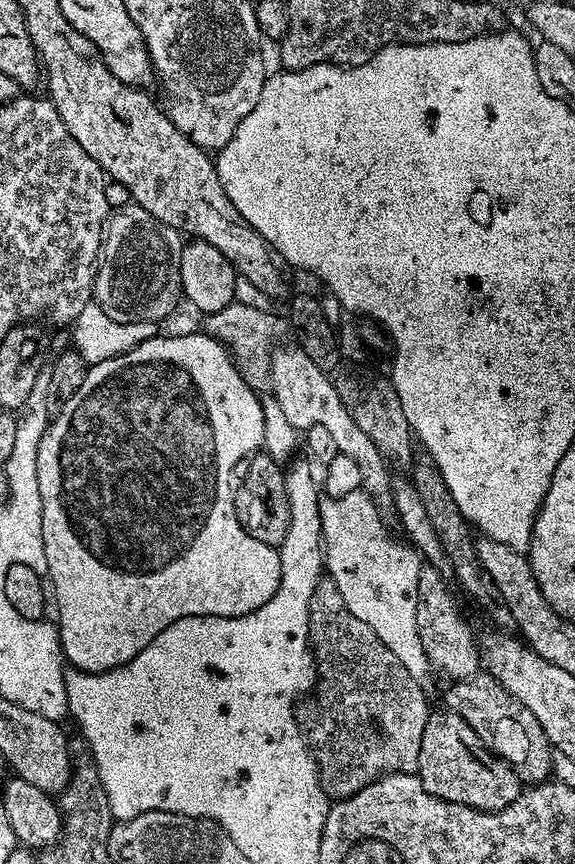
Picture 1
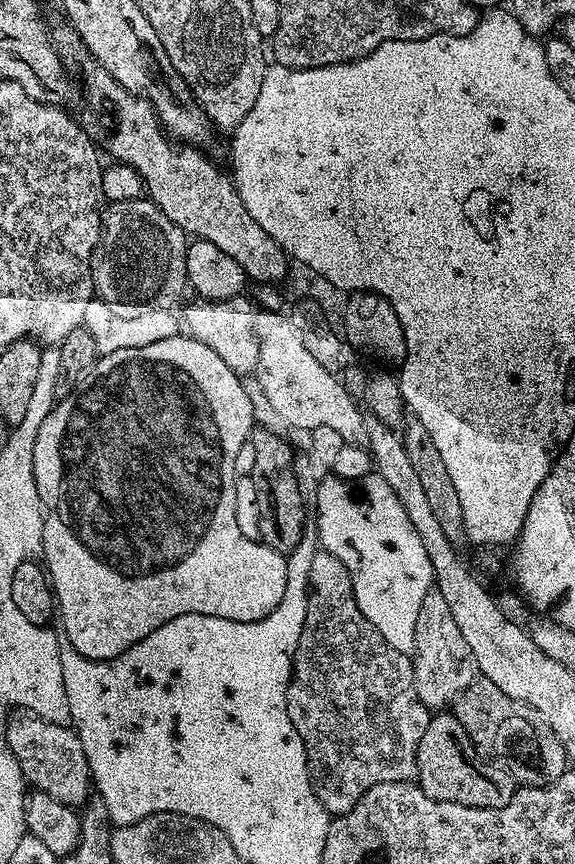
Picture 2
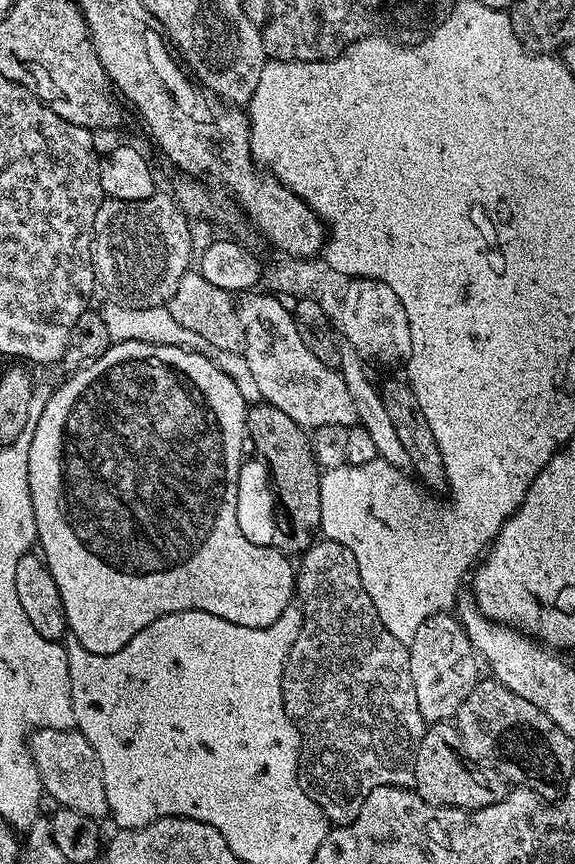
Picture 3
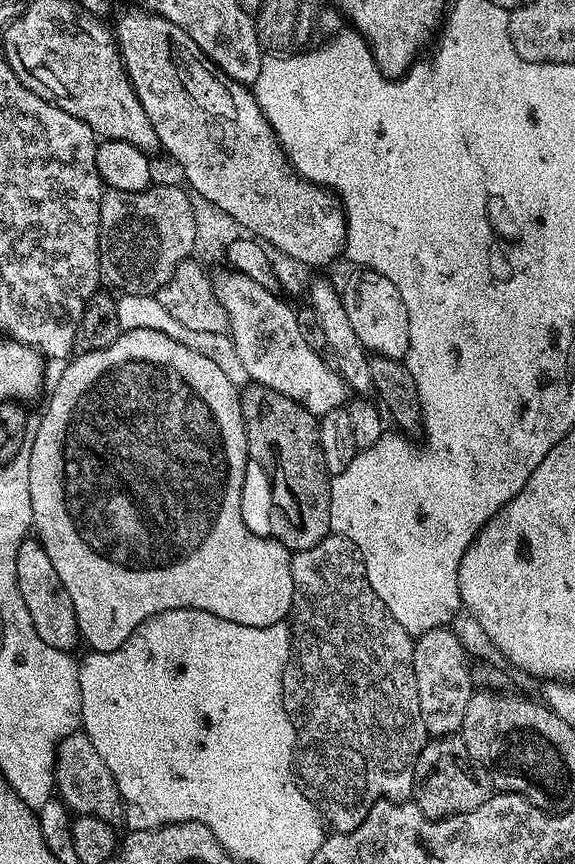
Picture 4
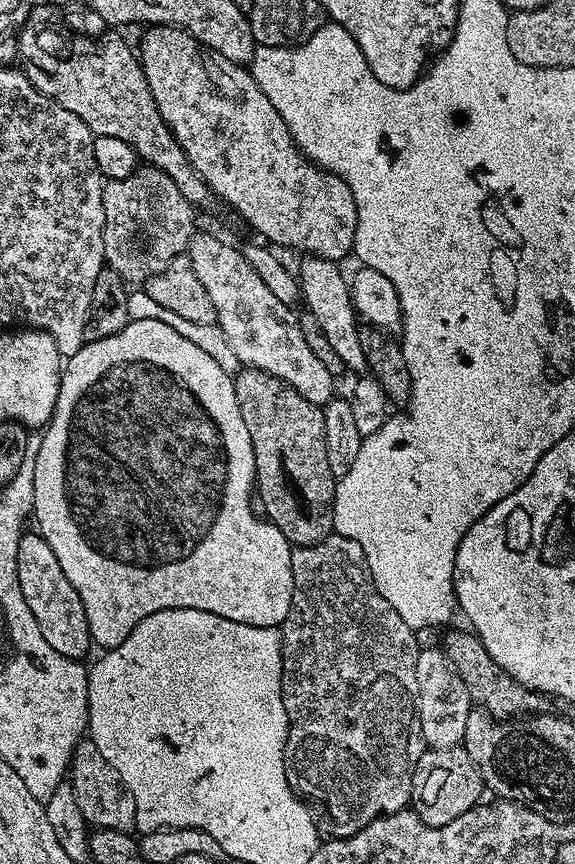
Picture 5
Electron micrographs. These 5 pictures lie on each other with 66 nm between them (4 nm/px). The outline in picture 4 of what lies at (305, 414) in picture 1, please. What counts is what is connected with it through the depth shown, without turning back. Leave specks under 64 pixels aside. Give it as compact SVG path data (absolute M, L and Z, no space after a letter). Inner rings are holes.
M225 271L212 276L212 285L218 302L228 312L228 332L238 350L238 359L246 366L249 381L273 388L317 418L335 408L344 408L345 382L335 367L321 353L310 350L302 334L298 334L296 308L250 277L238 271Z

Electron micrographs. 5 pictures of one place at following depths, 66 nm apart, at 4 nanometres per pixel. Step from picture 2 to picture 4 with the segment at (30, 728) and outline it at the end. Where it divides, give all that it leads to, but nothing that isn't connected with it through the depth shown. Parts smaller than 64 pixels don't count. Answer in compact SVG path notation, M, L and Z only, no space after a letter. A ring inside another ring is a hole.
M83 731L71 732L65 740L57 744L55 769L55 791L73 813L97 816L98 819L109 822L119 821L123 817L124 802L120 798L118 786L106 762L102 762L102 754L94 750L94 742L90 742L90 738Z

